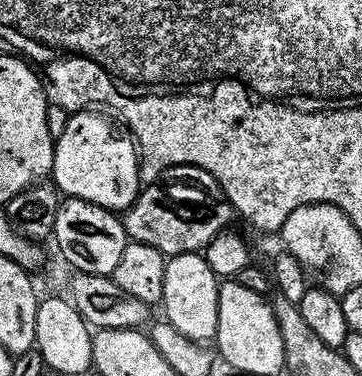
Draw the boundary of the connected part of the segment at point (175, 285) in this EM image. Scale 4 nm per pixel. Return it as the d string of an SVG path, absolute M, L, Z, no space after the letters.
M203 253L179 254L166 261L166 276L164 277L163 317L182 336L194 342L208 344L216 337L218 328L218 294L221 283L215 272L206 264Z

